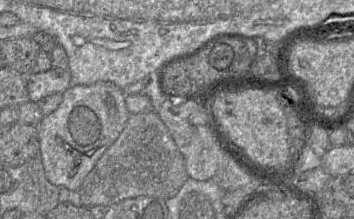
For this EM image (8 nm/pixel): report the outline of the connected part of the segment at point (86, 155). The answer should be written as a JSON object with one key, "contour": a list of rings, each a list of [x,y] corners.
{"contour":[[[112,82],[70,86],[59,107],[37,125],[39,157],[47,179],[59,188],[78,191],[106,150],[124,130],[130,113],[123,89]]]}

